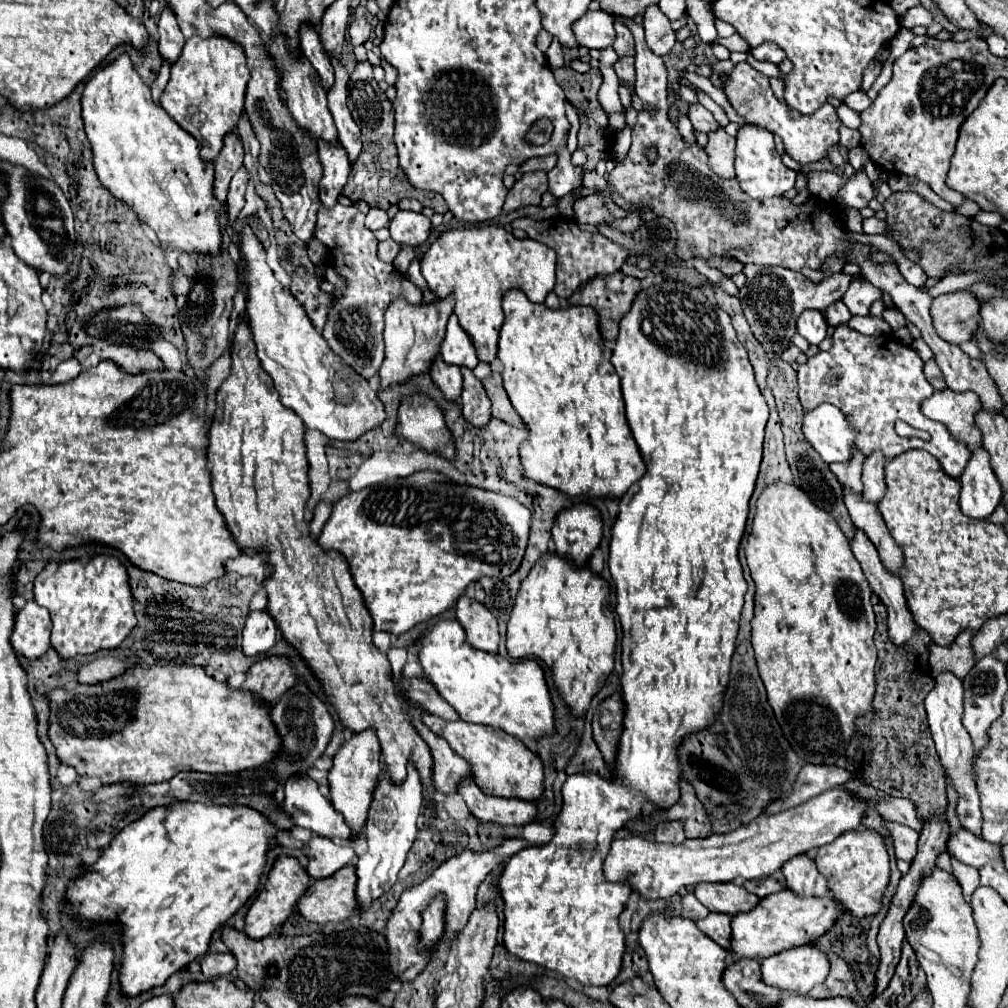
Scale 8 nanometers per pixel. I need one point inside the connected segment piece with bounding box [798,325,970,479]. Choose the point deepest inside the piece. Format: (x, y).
(875, 382)

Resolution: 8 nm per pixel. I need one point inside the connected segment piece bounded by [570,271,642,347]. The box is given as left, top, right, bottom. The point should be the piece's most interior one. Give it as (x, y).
(612, 296)

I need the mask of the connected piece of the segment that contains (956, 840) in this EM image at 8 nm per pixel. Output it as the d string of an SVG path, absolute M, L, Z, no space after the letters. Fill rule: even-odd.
M966 829L952 833L948 839L948 853L972 867L982 867L994 859L1002 859L1002 845L988 843Z

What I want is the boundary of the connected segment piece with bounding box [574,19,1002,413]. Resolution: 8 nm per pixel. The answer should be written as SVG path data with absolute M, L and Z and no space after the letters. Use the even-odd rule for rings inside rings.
M626 19L626 23L634 33L636 41L636 95L652 109L642 109L638 113L638 121L632 129L630 153L624 165L616 165L616 169L610 173L608 187L594 195L586 195L574 203L576 221L580 225L608 225L610 229L616 229L620 233L634 233L642 225L640 211L652 211L654 215L666 217L676 225L678 253L686 259L700 257L708 261L710 257L726 255L738 259L744 265L782 265L794 271L802 271L804 267L822 269L824 261L832 255L844 257L846 261L860 265L862 275L870 283L880 285L880 289L892 297L892 301L906 315L906 319L922 331L924 341L932 349L934 359L946 377L946 385L954 391L974 391L986 409L1000 413L1002 397L984 363L978 359L970 359L958 345L952 345L936 335L930 315L932 297L924 289L910 285L902 277L898 263L874 263L870 259L870 245L850 241L850 231L844 225L842 209L836 203L824 203L818 197L808 197L800 205L794 205L786 197L752 199L748 193L742 191L736 177L724 179L712 171L704 147L700 147L698 143L684 143L676 125L668 119L668 83L664 61L648 49L642 25L636 25L630 19ZM652 147L656 149L656 161L660 163L648 165L648 169L652 167L652 171L644 177L640 169L646 165L646 161L650 161L646 153ZM614 189L624 195L624 199L632 207L636 207L636 211L626 211L626 217L622 219L614 217L606 207L606 199L612 201Z

